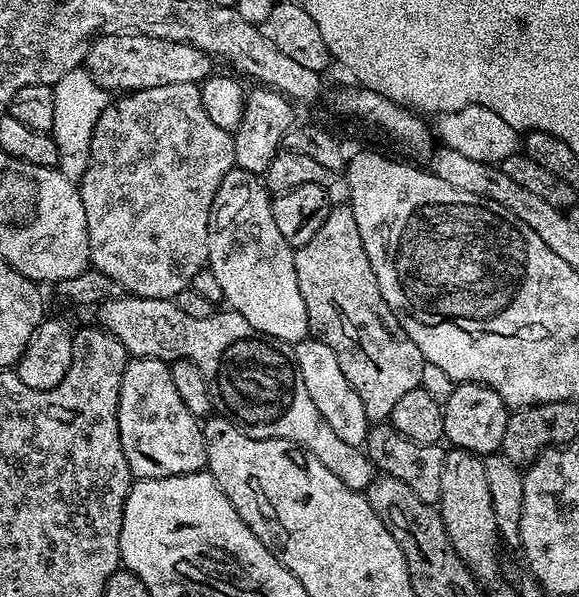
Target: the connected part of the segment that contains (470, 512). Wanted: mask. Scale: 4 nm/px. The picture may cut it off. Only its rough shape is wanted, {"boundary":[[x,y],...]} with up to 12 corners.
{"boundary":[[447,451],[436,507],[479,581],[500,537],[483,457]]}

